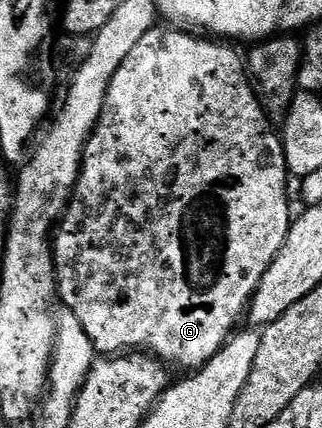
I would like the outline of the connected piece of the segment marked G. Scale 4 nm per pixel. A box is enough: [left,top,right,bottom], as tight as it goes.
[52,25,292,369]

